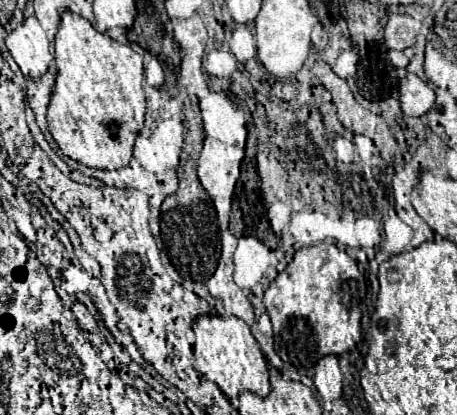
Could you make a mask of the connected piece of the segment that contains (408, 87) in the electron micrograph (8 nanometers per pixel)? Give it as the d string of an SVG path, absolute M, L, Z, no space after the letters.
M408 73L400 79L400 109L404 115L422 115L434 103L434 89L418 75Z

